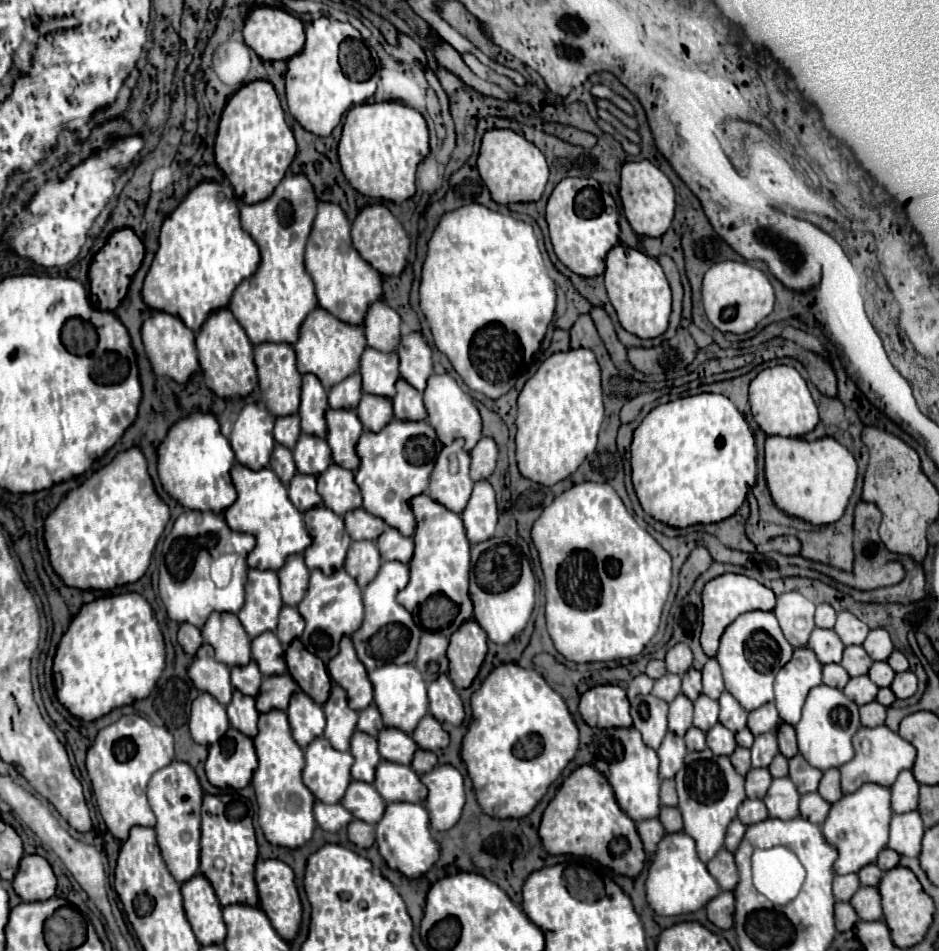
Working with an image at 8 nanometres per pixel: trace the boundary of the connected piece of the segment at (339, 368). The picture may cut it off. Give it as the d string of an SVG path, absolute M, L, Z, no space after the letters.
M318 307L316 311L312 311L306 317L306 321L302 323L302 329L300 329L300 337L294 343L298 371L302 375L306 375L306 373L316 375L326 391L330 391L334 385L338 385L340 381L344 381L346 377L354 375L360 369L360 357L366 347L368 345L366 345L362 327L338 321L334 315L326 313L326 309L322 309L322 307Z

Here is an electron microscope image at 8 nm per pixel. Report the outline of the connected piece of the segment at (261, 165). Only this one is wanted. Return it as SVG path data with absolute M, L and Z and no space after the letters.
M268 81L248 83L228 99L222 111L214 153L218 167L226 173L242 203L254 205L272 195L296 157L296 141L284 119L276 91Z

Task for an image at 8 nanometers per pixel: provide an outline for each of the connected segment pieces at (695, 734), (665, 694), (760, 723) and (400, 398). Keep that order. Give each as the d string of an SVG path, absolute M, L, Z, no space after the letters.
M690 727L686 737L684 737L684 741L686 741L688 751L702 751L702 749L706 749L706 733L702 733L698 727Z
M666 673L666 677L660 677L654 683L652 695L656 695L658 699L662 699L666 703L672 703L676 699L676 695L680 695L680 691L682 691L682 679L674 673Z
M774 703L762 705L760 709L748 713L748 729L752 731L752 735L762 735L762 733L774 731L778 727L778 723L780 723L780 717L778 717Z
M398 379L396 391L398 393L392 401L396 419L400 419L400 421L426 421L428 419L428 411L426 411L422 393L418 393L404 379Z

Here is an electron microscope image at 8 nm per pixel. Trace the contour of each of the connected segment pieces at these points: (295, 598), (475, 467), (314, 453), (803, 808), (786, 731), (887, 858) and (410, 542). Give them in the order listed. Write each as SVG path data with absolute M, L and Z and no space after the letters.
M298 553L286 561L286 565L278 571L280 577L280 589L282 589L282 601L284 605L296 607L302 597L306 595L308 581L310 581L310 571L304 565L304 555Z
M482 437L478 445L470 451L472 465L470 465L470 477L472 481L484 481L494 473L496 459L498 459L498 447L496 441L490 437Z
M302 433L294 447L294 461L298 473L318 477L332 465L332 453L324 439Z
M806 793L800 797L800 815L806 817L808 821L822 825L828 817L828 811L830 811L830 803L824 801L818 793Z
M780 725L778 729L778 745L780 745L780 753L784 757L794 757L798 753L798 743L796 743L796 731L792 725Z
M884 849L880 855L878 855L878 861L876 865L882 869L882 871L888 871L888 869L894 869L898 867L898 861L900 861L900 855L892 849Z
M386 527L386 531L382 533L382 537L378 537L376 543L384 561L400 561L408 565L414 555L414 539L404 537L394 527Z

